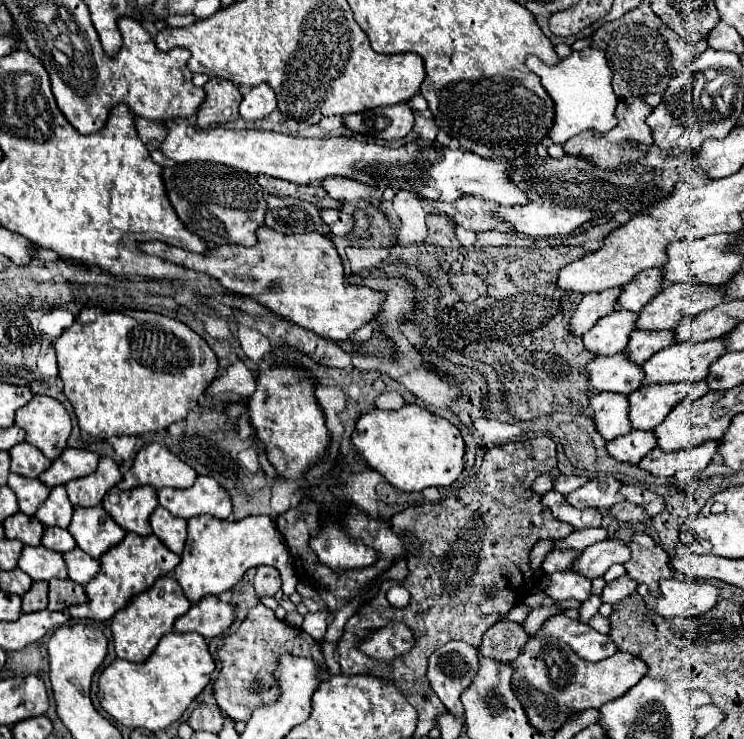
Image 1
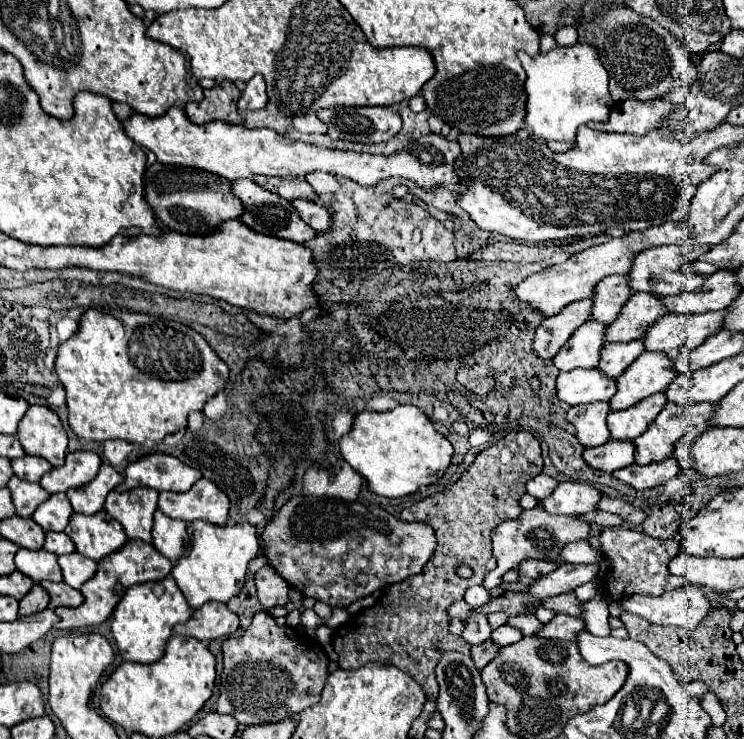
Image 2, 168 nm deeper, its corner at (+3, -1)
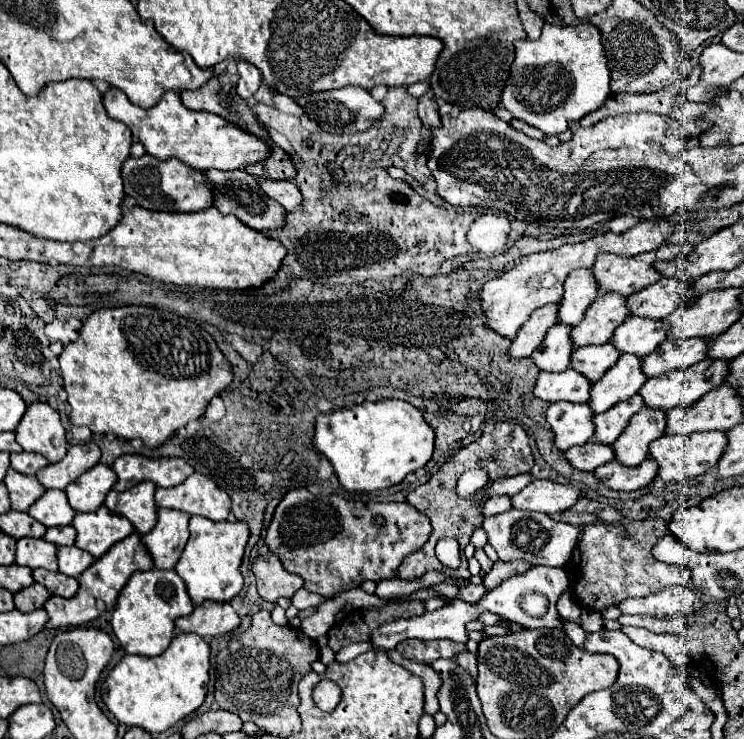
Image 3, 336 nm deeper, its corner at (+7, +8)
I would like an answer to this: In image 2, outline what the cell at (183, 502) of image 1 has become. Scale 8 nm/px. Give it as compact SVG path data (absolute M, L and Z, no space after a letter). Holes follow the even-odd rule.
M200 479L186 493L160 493L158 509L180 521L208 521L212 525L226 525L230 501L212 481Z

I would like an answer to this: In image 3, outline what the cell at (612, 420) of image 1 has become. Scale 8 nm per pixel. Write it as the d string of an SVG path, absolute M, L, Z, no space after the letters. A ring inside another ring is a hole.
M550 404L546 410L546 422L554 430L556 448L568 450L592 440L596 434L592 418L594 412L588 408L588 404Z

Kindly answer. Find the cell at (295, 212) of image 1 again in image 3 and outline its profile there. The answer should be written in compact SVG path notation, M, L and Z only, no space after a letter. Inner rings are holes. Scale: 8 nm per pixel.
M208 170L206 178L214 186L214 194L216 194L214 206L222 214L234 214L246 226L260 230L260 232L270 232L270 230L282 228L286 224L286 208L282 204L278 204L274 198L270 198L266 192L262 192L258 180L252 178L248 172L244 172L244 170L234 170L234 172Z

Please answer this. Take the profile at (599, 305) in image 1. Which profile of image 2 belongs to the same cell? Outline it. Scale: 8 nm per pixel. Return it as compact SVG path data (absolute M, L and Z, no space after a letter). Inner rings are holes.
M592 299L566 305L556 317L542 321L532 341L532 353L540 359L552 359L560 351L564 341L568 341L568 337L584 321L588 321L588 309L592 309Z

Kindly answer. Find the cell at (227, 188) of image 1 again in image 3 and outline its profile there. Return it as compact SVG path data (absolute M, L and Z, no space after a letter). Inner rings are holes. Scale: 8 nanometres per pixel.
M144 154L142 158L128 158L122 166L122 180L126 194L146 210L160 212L200 212L212 206L214 192L204 180L204 172L190 168L188 164L172 160L156 160L154 156Z

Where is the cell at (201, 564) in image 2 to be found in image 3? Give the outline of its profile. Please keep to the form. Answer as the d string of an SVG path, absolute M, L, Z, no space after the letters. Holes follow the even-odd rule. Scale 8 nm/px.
M200 516L190 518L190 540L174 570L184 580L194 604L200 604L204 600L230 602L242 590L244 578L240 574L240 564L248 536L248 524L244 522L212 522Z

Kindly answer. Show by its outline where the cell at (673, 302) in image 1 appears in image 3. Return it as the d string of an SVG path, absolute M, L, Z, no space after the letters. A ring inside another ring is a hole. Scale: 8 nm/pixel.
M616 292L598 294L584 320L572 330L574 346L578 348L586 344L604 344L612 340L612 328L628 318L628 304L624 304L624 300L626 298L616 296Z

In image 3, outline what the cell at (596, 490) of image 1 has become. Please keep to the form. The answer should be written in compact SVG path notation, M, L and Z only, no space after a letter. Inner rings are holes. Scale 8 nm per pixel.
M534 480L522 492L512 496L512 506L554 514L574 506L580 494L580 488L572 484L560 484L554 480Z

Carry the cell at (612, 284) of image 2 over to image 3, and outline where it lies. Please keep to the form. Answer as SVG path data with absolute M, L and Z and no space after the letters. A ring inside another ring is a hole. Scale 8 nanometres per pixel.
M586 268L574 270L564 284L558 322L570 324L570 326L580 324L580 318L584 318L588 304L596 300L598 292L600 290L596 288L596 280L592 280L592 270L586 270Z

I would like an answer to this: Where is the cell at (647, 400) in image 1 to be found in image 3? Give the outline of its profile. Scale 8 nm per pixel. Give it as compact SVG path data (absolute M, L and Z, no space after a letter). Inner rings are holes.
M636 394L624 402L618 402L604 414L596 414L594 416L596 440L602 444L614 444L618 436L624 432L624 428L628 426L628 420L642 408L644 408L644 400L640 394Z

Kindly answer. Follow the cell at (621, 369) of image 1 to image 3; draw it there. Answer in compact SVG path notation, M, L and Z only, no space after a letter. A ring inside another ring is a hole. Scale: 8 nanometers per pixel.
M574 368L566 372L540 372L534 394L546 402L568 400L568 402L588 402L592 382L586 376L580 376Z

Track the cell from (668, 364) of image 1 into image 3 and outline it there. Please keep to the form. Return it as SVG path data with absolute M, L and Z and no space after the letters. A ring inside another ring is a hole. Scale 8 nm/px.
M620 356L620 360L592 386L590 394L590 408L594 414L600 414L614 404L628 400L634 396L648 378L644 378L644 372L640 370L642 358L638 356Z

